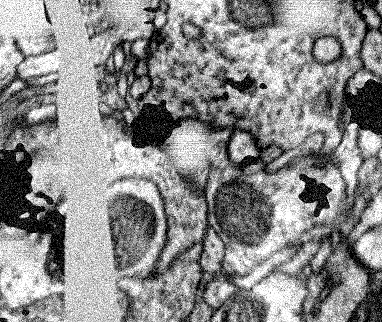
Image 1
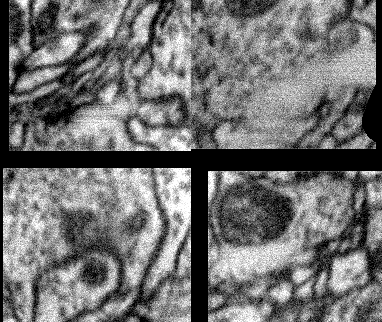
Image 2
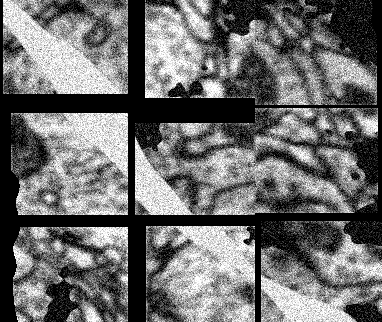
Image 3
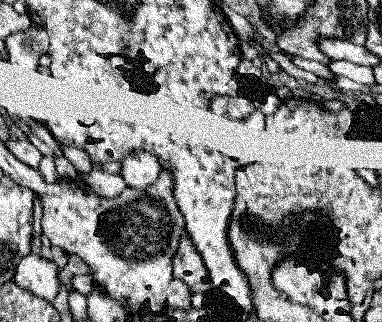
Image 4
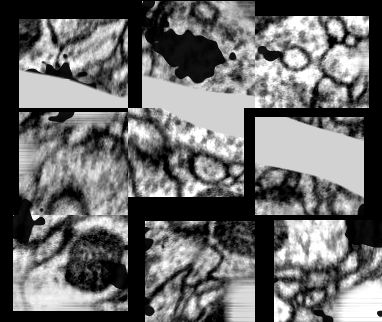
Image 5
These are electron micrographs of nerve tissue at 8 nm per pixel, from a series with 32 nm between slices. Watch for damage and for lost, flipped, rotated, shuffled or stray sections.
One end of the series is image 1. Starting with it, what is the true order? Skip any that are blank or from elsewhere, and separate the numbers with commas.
1, 5, 3, 2, 4

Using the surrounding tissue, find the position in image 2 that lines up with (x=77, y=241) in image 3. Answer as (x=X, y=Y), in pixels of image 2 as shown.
(x=159, y=21)

